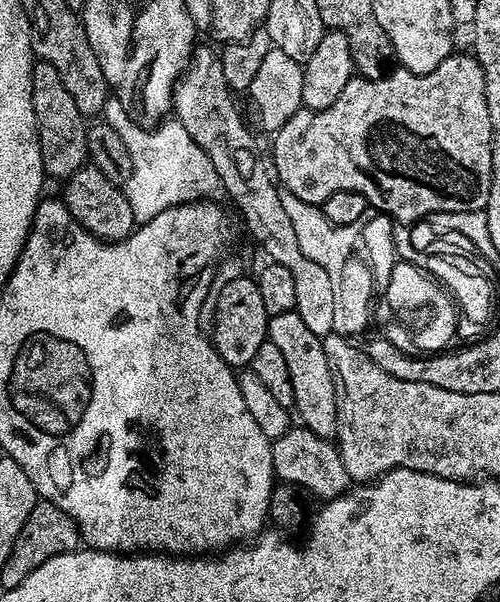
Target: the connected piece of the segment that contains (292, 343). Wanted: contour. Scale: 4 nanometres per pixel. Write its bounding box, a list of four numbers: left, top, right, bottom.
[267,312,339,440]

